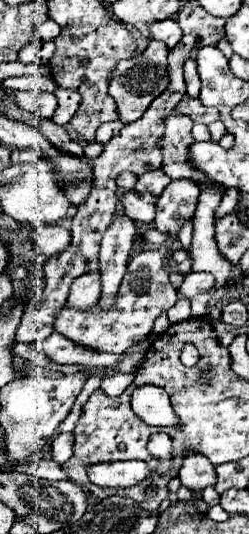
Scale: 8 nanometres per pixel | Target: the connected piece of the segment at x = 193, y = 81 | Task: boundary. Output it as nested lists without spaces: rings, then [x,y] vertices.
[[[188,59],[184,63],[184,79],[186,79],[186,87],[188,87],[186,93],[190,97],[198,97],[198,93],[200,93],[200,77],[198,77],[196,61],[194,59]]]

